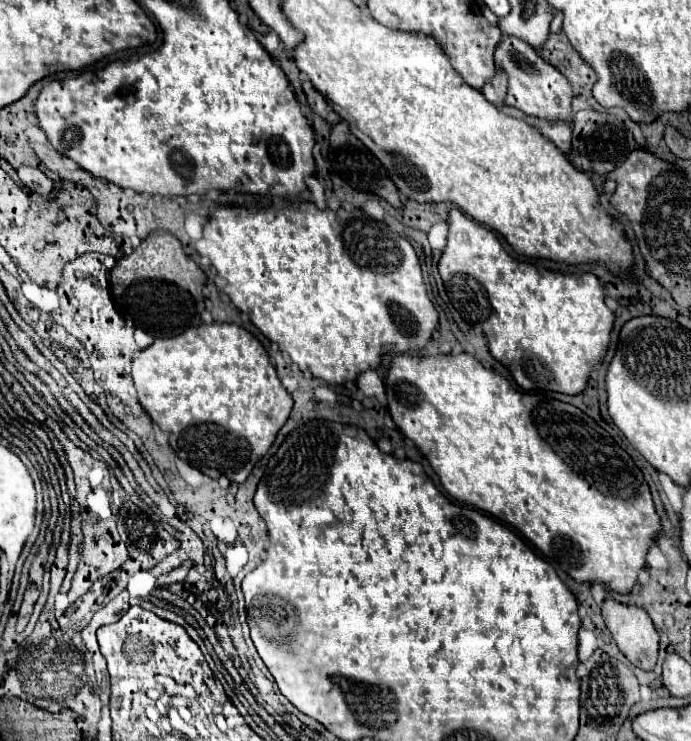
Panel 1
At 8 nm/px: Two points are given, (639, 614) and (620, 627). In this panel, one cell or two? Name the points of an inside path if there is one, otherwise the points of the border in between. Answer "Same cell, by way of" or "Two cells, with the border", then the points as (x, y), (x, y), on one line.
Same cell, by way of (632, 624)

